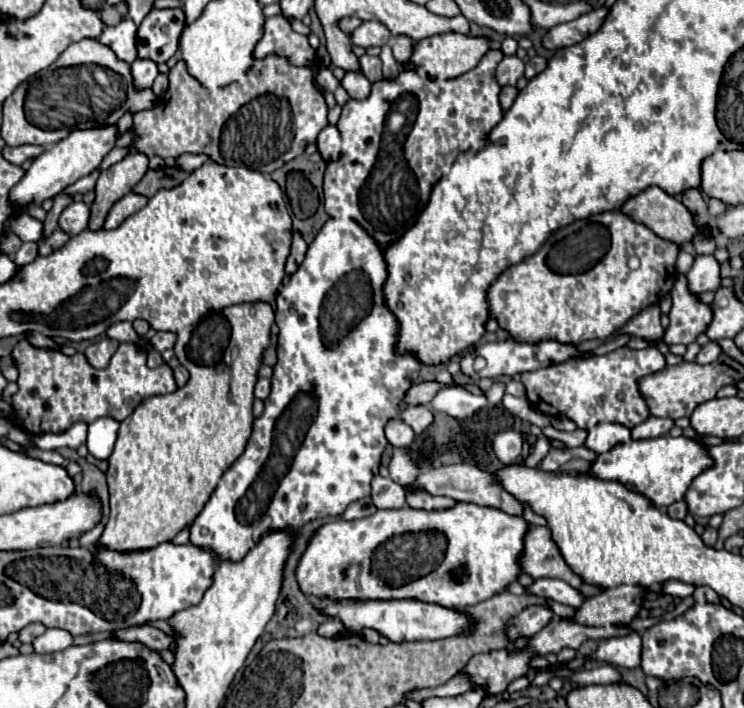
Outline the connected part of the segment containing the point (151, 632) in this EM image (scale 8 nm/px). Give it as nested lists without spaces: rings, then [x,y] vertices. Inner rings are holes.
[[[143,624],[143,626],[131,626],[131,628],[121,628],[115,630],[113,634],[117,640],[127,640],[127,642],[141,642],[143,646],[151,648],[151,650],[173,650],[173,638],[161,630],[157,630],[155,626]]]

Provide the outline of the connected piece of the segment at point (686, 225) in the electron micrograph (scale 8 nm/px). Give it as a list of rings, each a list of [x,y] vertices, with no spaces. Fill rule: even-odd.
[[[649,186],[641,194],[629,198],[621,206],[621,212],[675,244],[685,240],[691,242],[697,232],[691,212],[679,200],[665,194],[659,186]]]

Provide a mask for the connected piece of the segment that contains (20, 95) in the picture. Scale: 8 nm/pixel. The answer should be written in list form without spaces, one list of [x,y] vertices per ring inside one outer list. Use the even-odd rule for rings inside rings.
[[[30,80],[21,83],[3,104],[3,126],[1,138],[7,146],[21,146],[21,144],[57,144],[61,138],[69,136],[69,128],[61,130],[45,130],[33,126],[25,120],[25,94]]]

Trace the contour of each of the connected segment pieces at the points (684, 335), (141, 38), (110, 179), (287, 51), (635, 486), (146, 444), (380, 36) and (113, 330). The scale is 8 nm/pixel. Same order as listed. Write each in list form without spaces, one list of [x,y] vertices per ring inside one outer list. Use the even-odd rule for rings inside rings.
[[[675,288],[671,292],[671,324],[665,332],[665,344],[691,344],[699,334],[703,334],[713,318],[709,306],[697,302],[687,288]]]
[[[153,8],[137,30],[137,50],[139,58],[149,58],[153,62],[167,62],[179,44],[179,36],[185,28],[185,14],[181,8]]]
[[[127,154],[121,162],[103,170],[95,184],[95,202],[91,206],[89,230],[103,228],[103,222],[111,210],[111,206],[121,200],[125,194],[133,190],[133,186],[147,172],[147,156],[145,154]]]
[[[273,16],[265,22],[265,34],[255,48],[255,58],[263,58],[267,54],[281,54],[295,66],[315,66],[317,60],[307,36],[293,32],[283,16]]]
[[[649,438],[649,440],[631,440],[619,444],[613,450],[601,454],[591,468],[591,474],[603,480],[615,480],[627,486],[633,492],[649,498],[657,508],[667,508],[673,502],[683,500],[689,484],[695,476],[713,466],[713,458],[707,454],[707,446],[697,438]]]
[[[255,302],[255,304],[237,304],[237,306],[229,306],[221,312],[213,312],[213,314],[207,314],[199,324],[197,328],[189,328],[189,330],[181,330],[177,332],[177,342],[175,342],[175,356],[179,358],[179,362],[189,370],[191,378],[187,382],[187,386],[179,388],[177,392],[173,394],[167,394],[167,396],[151,396],[147,400],[143,400],[135,412],[125,418],[121,422],[121,428],[119,428],[119,434],[117,434],[117,442],[115,442],[115,450],[113,454],[109,456],[109,470],[107,470],[107,484],[109,484],[109,496],[111,496],[111,514],[109,514],[109,520],[105,522],[105,528],[103,528],[103,534],[101,538],[97,540],[97,546],[105,548],[105,550],[117,550],[117,552],[133,552],[133,550],[149,550],[153,546],[159,546],[161,542],[171,542],[185,526],[189,526],[193,522],[193,518],[201,512],[201,508],[205,506],[205,502],[209,500],[211,492],[215,490],[219,478],[223,476],[223,472],[243,454],[245,446],[247,446],[247,440],[251,436],[251,426],[253,426],[253,388],[255,388],[255,382],[257,382],[257,372],[259,372],[259,366],[261,366],[261,360],[263,360],[263,352],[269,348],[271,344],[271,326],[273,326],[273,318],[275,318],[275,312],[273,308],[267,304],[267,302]],[[219,364],[227,364],[227,368],[223,372],[215,372],[215,368]]]
[[[363,22],[357,30],[351,34],[351,44],[353,46],[383,46],[389,40],[389,30],[381,22]]]
[[[117,322],[105,334],[117,342],[139,342],[141,340],[141,336],[133,330],[131,322]]]

